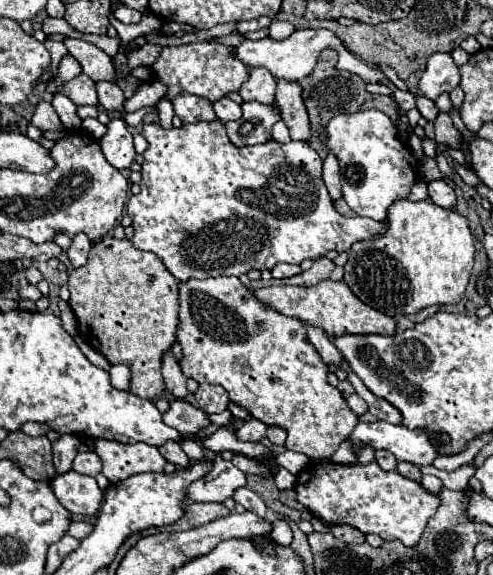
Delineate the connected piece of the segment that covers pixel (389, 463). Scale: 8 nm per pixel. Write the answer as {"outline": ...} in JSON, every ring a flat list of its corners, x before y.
{"outline":[[382,449,382,451,376,453,376,463,378,463,384,471,394,471,398,461,396,461,396,457,394,457,390,451,384,451,384,449]]}

